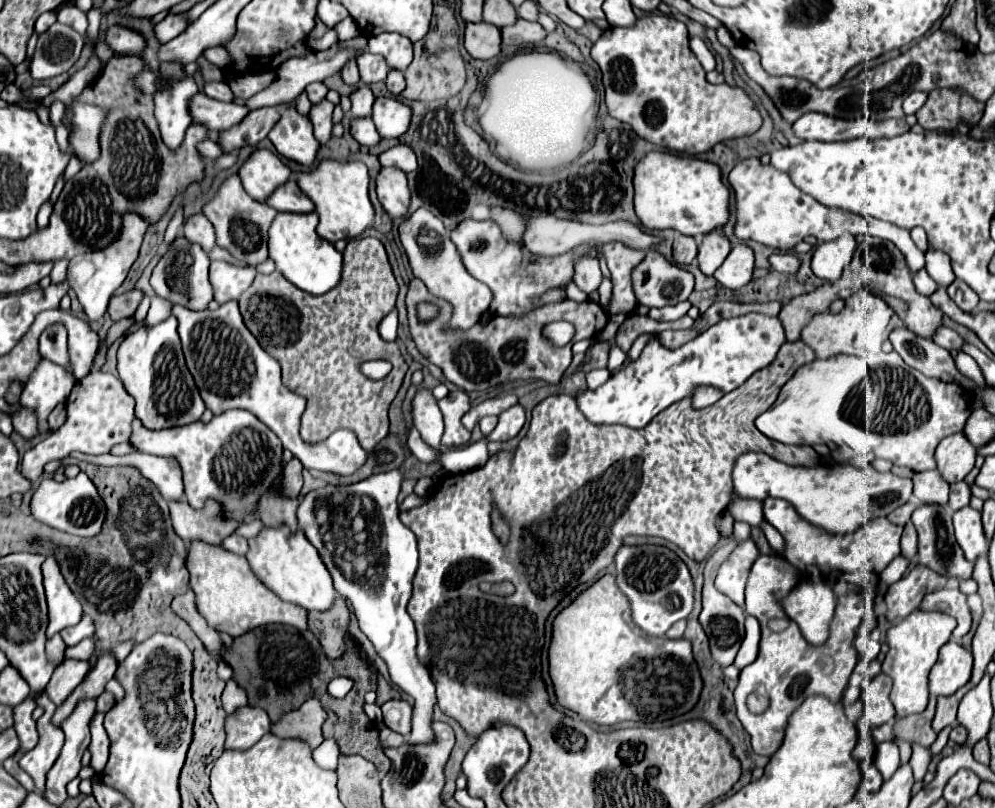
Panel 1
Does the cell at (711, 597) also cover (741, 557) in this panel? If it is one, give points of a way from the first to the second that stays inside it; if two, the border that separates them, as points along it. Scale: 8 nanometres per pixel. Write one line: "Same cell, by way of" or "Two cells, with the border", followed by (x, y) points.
Two cells, with the border (744, 608), (741, 608), (728, 596), (720, 593), (715, 586), (715, 580), (721, 564), (728, 560), (736, 545), (740, 541), (751, 538)

